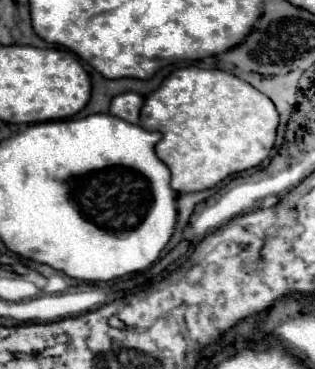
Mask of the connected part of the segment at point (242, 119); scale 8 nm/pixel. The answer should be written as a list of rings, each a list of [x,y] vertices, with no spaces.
[[[175,69],[141,107],[141,127],[161,131],[155,155],[171,171],[171,187],[177,193],[205,191],[225,177],[261,165],[275,143],[279,123],[273,101],[221,69]]]

